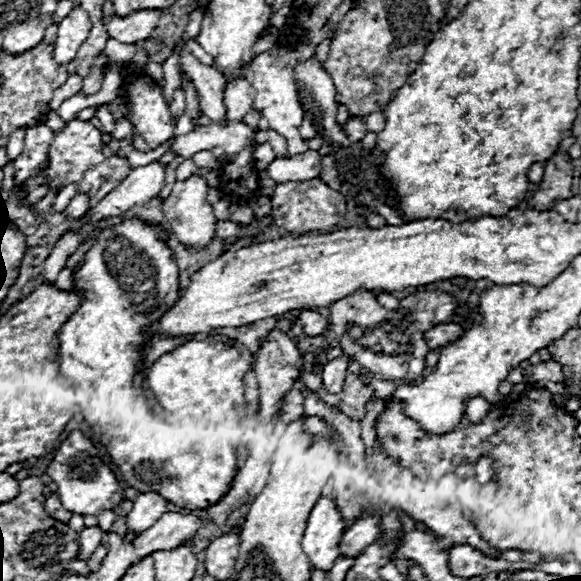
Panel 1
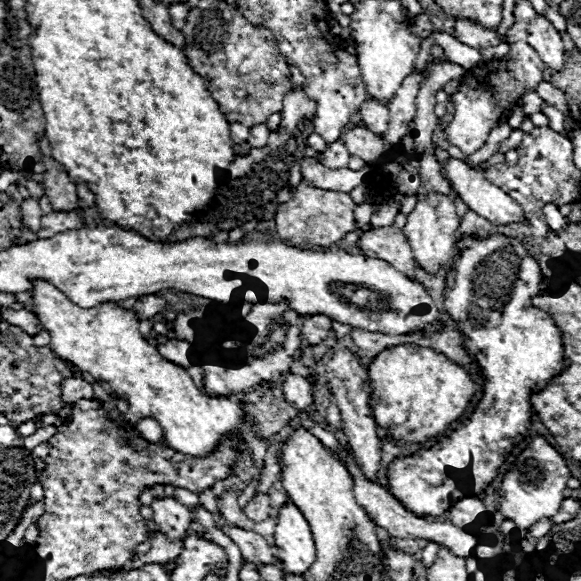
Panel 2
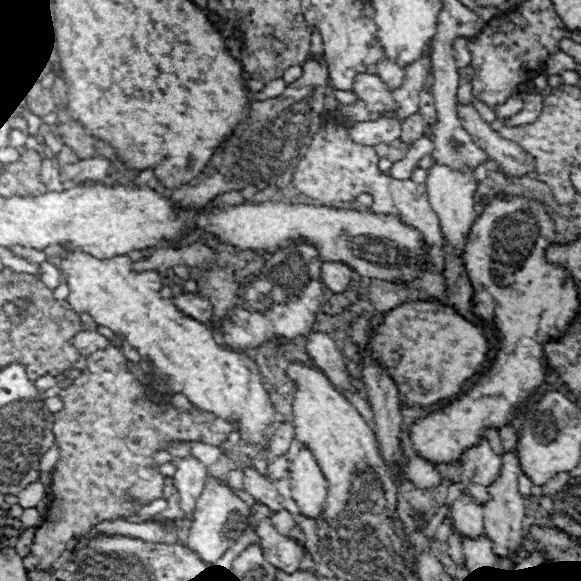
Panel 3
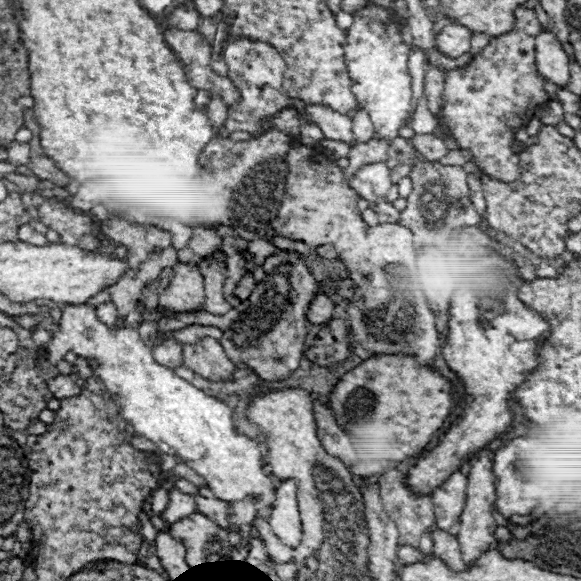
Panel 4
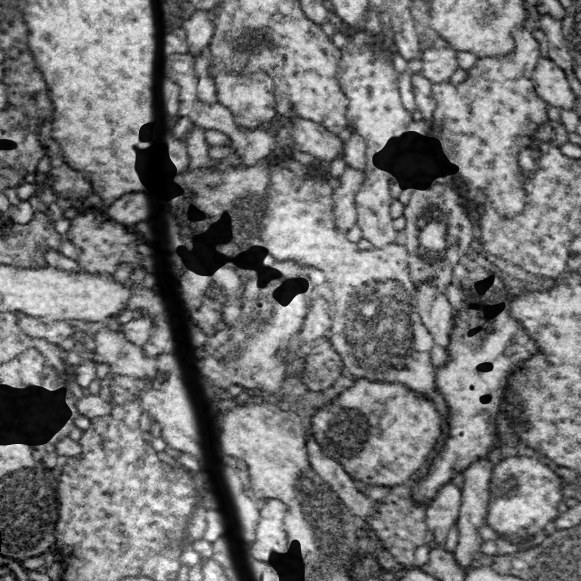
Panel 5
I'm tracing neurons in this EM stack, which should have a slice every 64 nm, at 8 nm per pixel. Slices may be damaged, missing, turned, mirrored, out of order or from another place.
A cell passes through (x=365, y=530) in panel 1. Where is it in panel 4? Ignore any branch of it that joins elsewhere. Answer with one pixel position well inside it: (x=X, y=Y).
(x=206, y=504)

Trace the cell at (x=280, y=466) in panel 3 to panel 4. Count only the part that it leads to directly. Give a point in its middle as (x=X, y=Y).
(x=281, y=553)

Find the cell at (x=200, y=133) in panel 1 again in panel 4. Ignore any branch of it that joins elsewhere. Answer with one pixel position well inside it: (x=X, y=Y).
(x=336, y=126)

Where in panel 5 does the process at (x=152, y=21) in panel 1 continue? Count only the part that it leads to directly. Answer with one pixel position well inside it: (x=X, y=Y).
(x=439, y=63)

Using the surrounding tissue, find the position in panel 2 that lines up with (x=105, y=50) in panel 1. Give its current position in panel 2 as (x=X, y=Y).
(x=512, y=55)

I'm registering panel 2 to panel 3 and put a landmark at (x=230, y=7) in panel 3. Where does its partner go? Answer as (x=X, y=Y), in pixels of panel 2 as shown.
(x=209, y=53)

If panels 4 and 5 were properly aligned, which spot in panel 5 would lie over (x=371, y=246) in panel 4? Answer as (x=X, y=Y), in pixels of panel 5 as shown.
(x=367, y=267)

